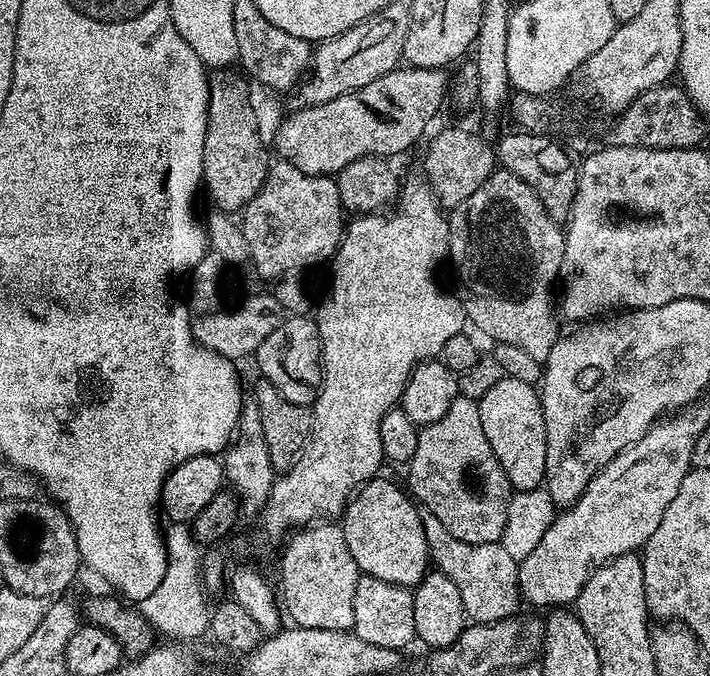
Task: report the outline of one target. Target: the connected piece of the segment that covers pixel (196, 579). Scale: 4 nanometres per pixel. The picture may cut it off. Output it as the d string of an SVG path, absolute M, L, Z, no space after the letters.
M169 523L164 532L164 545L168 551L166 574L162 577L158 590L139 601L138 611L159 635L160 632L164 635L161 637L192 642L195 636L203 637L207 633L210 615L210 604L204 601L205 593L202 591L202 548L192 537L192 530L188 524Z

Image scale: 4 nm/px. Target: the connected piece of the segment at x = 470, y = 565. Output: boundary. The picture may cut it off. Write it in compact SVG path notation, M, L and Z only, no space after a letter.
M425 511L420 513L420 521L426 534L428 559L439 572L450 578L450 582L454 582L454 586L458 586L465 617L476 622L509 619L517 611L517 602L520 602L518 576L515 572L518 564L508 555L501 541L496 541L491 546L462 542L450 535L442 522L434 518L434 514Z

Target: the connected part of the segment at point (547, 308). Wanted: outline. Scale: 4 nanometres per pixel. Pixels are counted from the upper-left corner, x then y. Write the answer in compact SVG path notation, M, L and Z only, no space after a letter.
M494 170L490 178L466 198L466 202L451 209L447 259L450 264L452 260L452 272L456 275L454 292L460 298L467 323L485 332L492 342L518 346L518 350L526 350L530 358L544 361L562 332L562 328L556 325L558 312L554 307L552 279L561 275L564 266L564 228L552 219L534 190L530 190L522 178Z

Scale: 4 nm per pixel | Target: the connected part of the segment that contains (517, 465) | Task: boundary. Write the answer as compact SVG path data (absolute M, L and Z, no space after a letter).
M504 376L478 403L486 442L490 442L490 450L494 450L513 489L516 492L539 489L546 474L546 422L539 391L531 384L518 382L518 378Z

